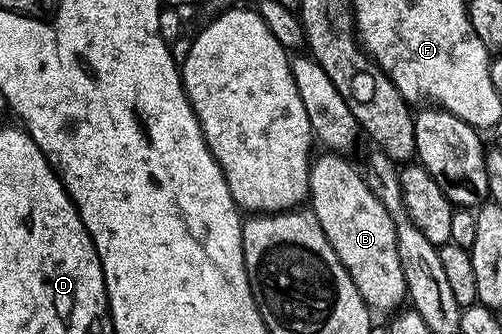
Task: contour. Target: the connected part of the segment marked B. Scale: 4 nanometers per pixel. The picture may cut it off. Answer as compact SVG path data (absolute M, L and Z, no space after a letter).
M324 152L309 167L309 197L313 215L319 220L335 256L347 268L365 303L374 311L398 309L407 298L405 277L399 260L395 224L383 204L367 188L365 175L337 152Z

